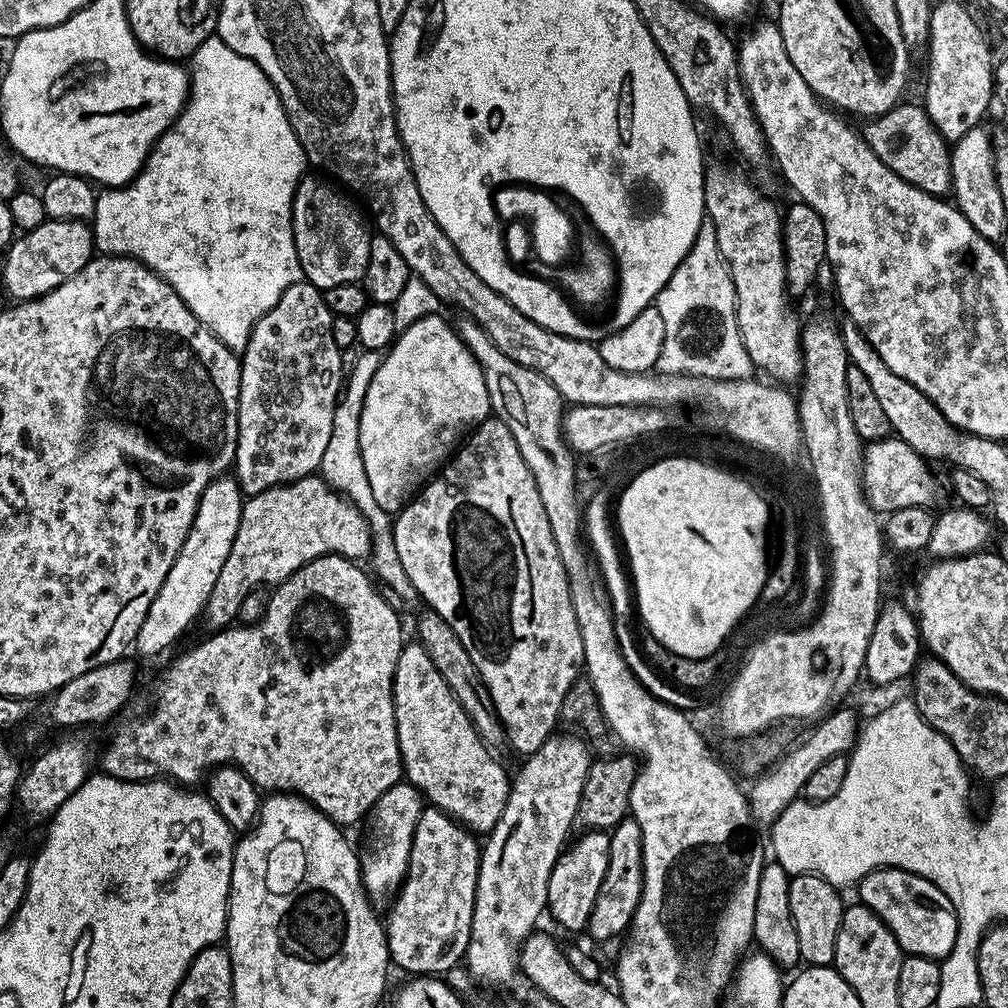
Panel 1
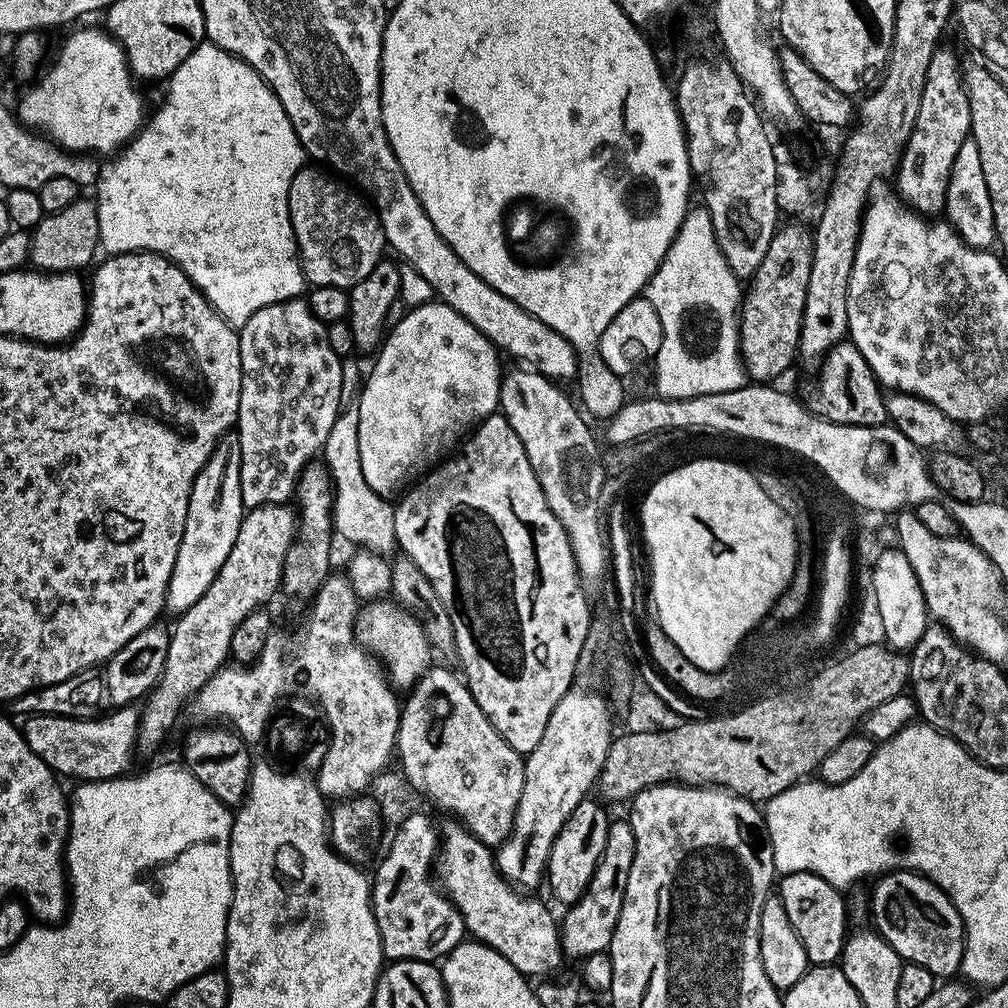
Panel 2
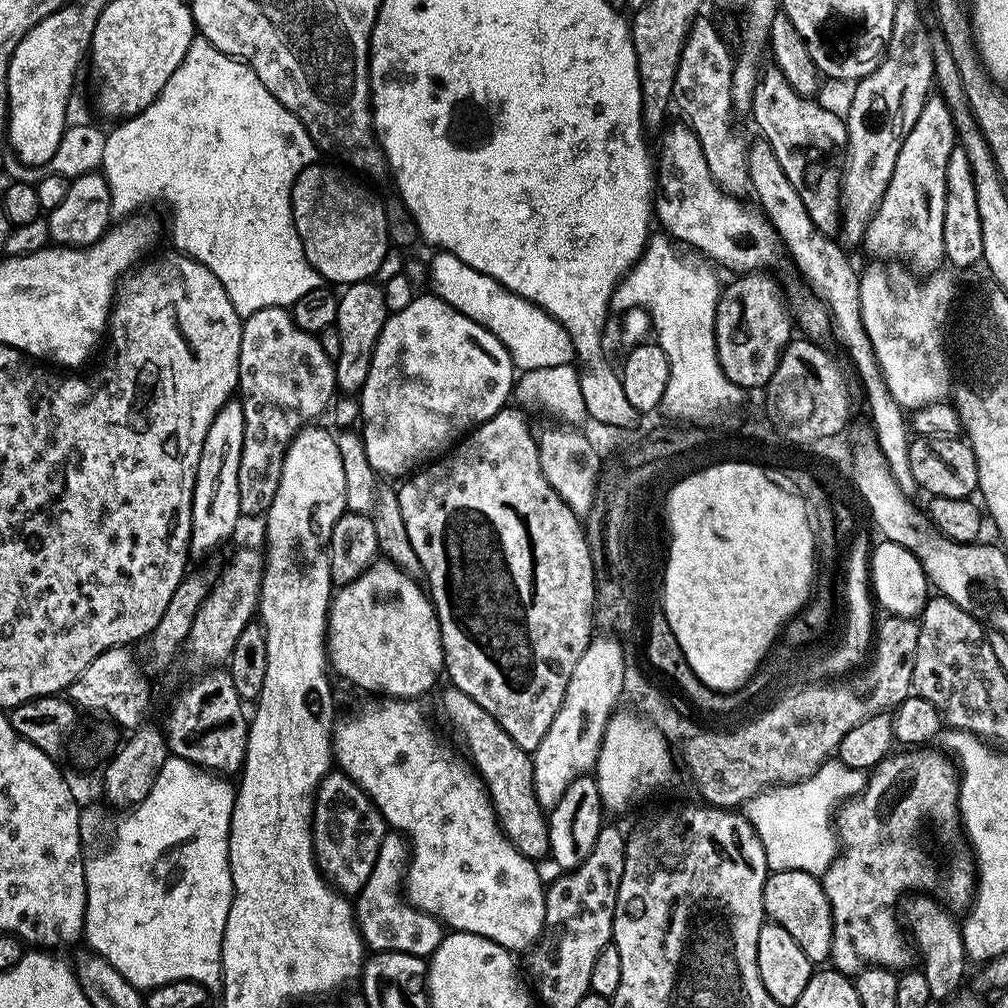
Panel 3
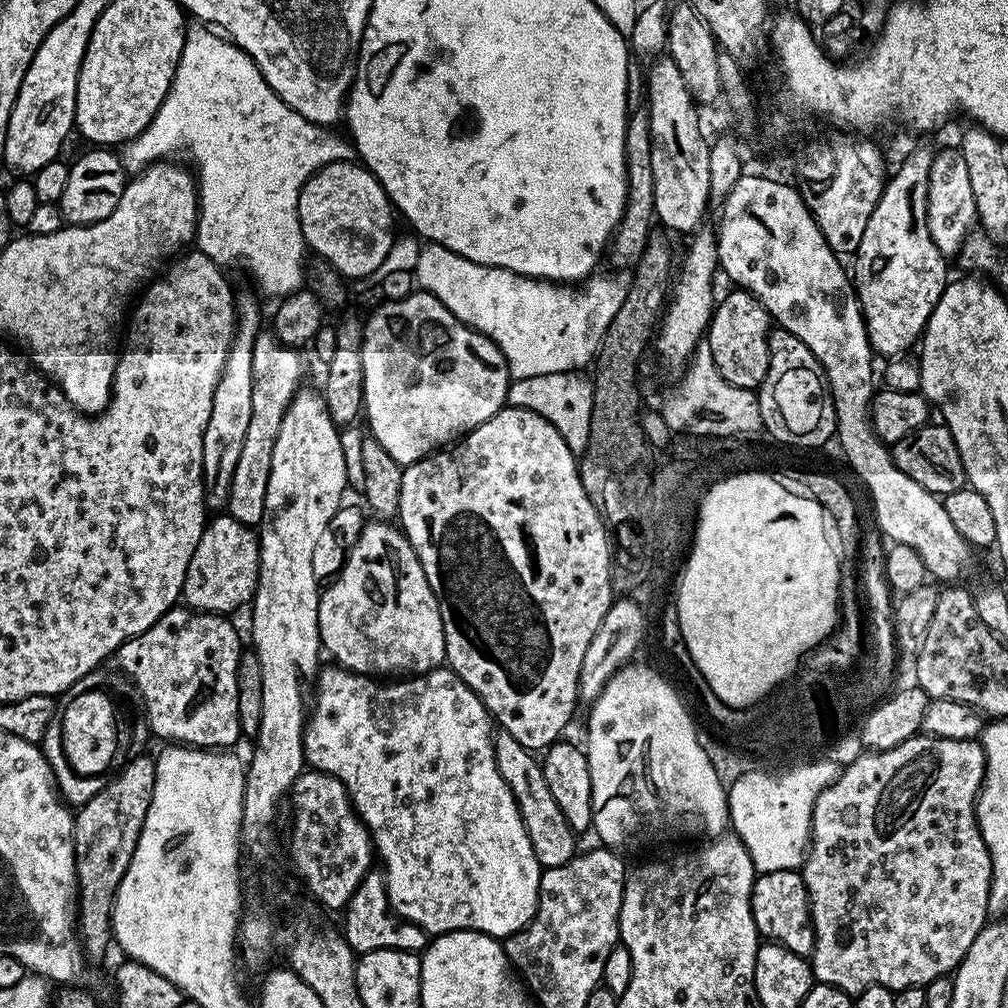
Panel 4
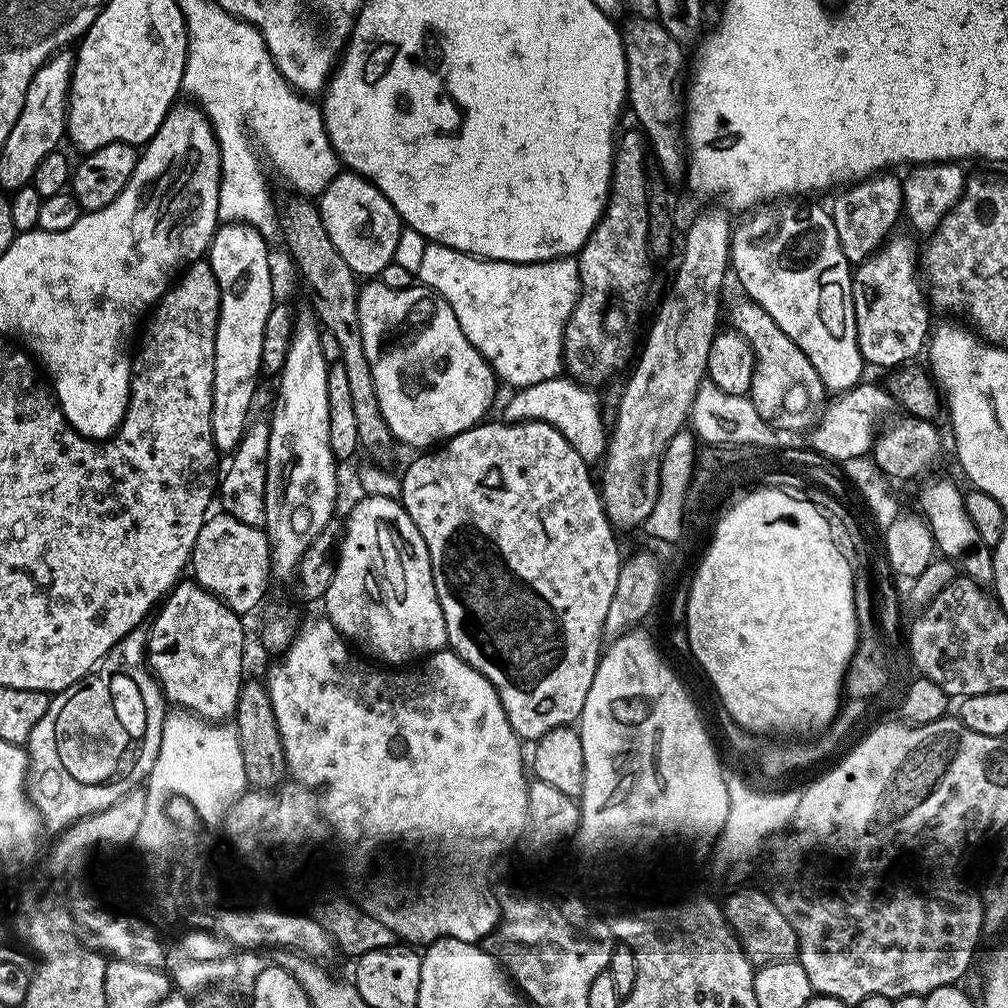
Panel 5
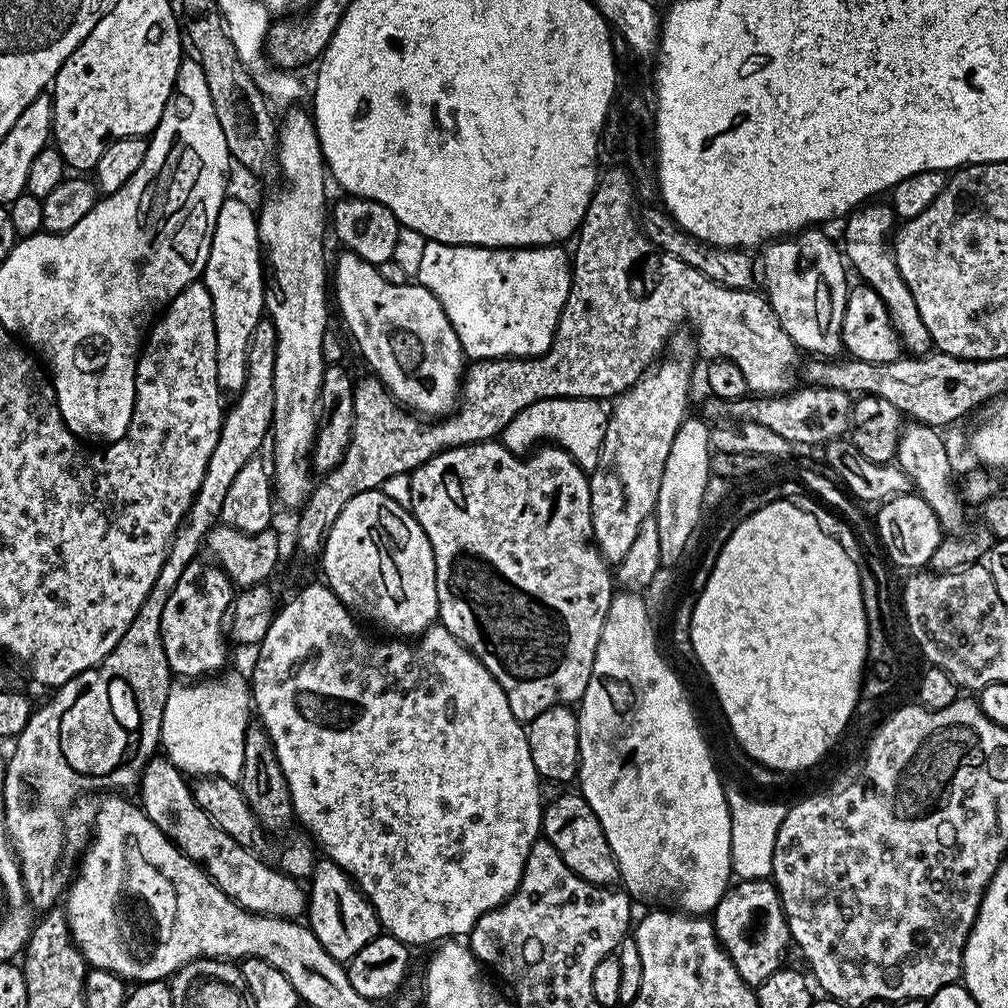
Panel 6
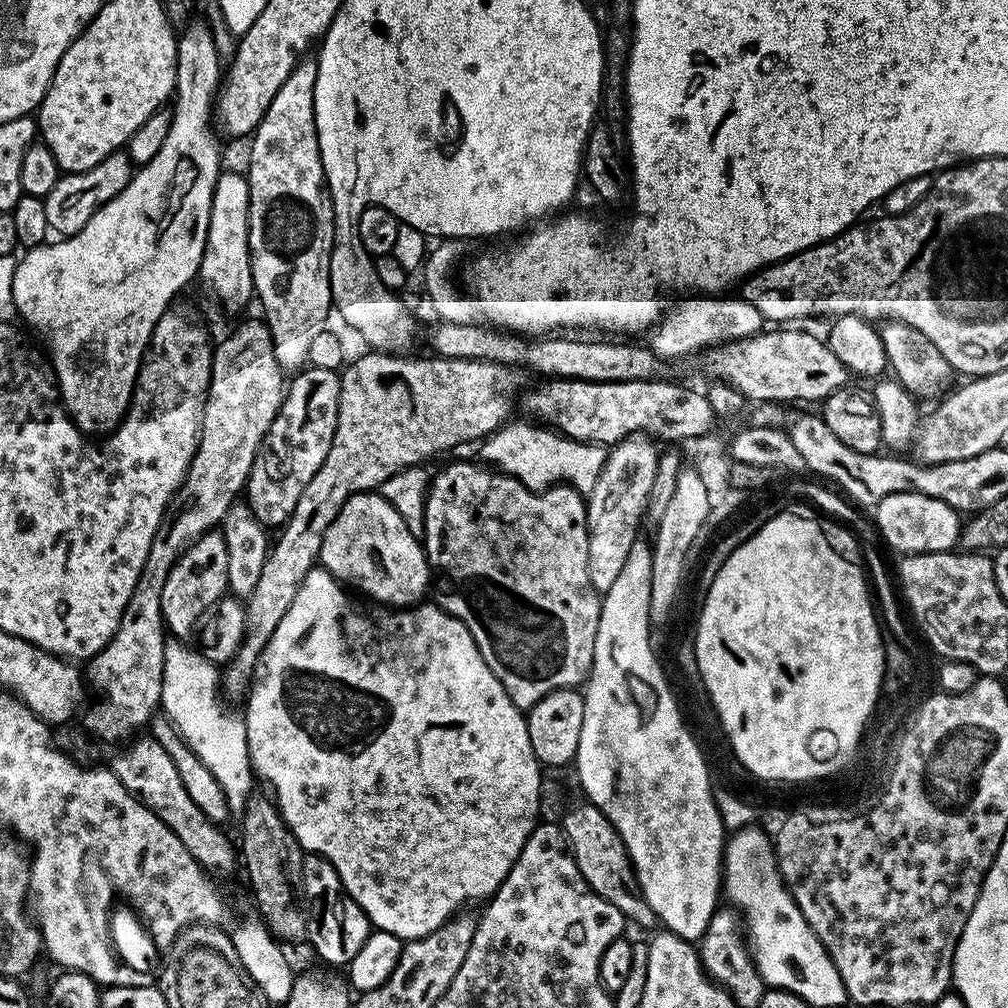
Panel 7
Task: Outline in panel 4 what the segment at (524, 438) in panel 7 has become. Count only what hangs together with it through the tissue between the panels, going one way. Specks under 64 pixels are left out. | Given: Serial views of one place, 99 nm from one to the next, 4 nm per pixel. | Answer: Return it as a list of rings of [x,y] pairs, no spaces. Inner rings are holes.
[[[573,373],[562,374],[544,374],[536,378],[526,378],[513,381],[508,387],[507,403],[511,407],[526,408],[552,423],[555,428],[562,434],[564,441],[571,446],[574,453],[580,454],[587,446],[587,440],[590,430],[590,412],[593,402],[592,387],[589,381],[584,382],[582,377]]]

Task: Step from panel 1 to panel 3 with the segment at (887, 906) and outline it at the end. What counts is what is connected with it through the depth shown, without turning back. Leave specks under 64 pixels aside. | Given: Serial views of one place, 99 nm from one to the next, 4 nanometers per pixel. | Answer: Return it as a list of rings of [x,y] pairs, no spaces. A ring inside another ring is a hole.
[[[910,894],[903,897],[897,905],[897,915],[919,957],[920,954],[922,956],[922,970],[926,974],[933,1001],[944,1002],[955,997],[961,991],[960,983],[964,980],[964,966],[967,966],[968,959],[963,931],[957,920],[955,922],[952,918],[953,913],[931,895]]]

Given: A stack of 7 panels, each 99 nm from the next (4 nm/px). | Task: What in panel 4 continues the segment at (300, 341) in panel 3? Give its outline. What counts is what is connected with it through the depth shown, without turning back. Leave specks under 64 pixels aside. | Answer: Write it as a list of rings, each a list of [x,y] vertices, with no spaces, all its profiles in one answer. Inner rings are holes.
[[[262,330],[254,342],[254,386],[252,388],[250,423],[246,439],[242,441],[242,454],[238,466],[234,466],[234,478],[230,482],[227,515],[249,526],[259,525],[266,510],[266,486],[270,482],[270,470],[274,458],[274,442],[282,426],[282,418],[290,402],[301,391],[300,379],[304,376],[304,360],[295,348],[280,343],[275,332]]]

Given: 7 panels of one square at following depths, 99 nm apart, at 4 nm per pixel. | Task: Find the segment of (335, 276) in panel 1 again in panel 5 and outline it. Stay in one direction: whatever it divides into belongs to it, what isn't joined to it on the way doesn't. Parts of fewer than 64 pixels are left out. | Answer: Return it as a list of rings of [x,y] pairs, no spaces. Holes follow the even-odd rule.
[[[341,170],[324,187],[318,197],[322,226],[334,242],[334,250],[342,254],[346,266],[360,278],[376,278],[388,264],[393,263],[395,247],[402,229],[400,215],[390,202],[365,178],[351,170]]]

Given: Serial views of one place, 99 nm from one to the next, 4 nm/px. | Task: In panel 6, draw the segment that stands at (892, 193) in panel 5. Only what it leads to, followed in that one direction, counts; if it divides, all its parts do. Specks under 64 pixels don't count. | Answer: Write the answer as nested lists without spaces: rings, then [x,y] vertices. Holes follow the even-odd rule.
[[[870,202],[861,205],[845,219],[844,236],[848,240],[842,244],[847,263],[858,272],[858,277],[869,288],[882,298],[887,312],[891,316],[892,325],[900,336],[901,347],[909,355],[924,355],[933,351],[934,345],[926,324],[918,313],[917,303],[910,294],[909,287],[898,270],[895,253],[892,251],[890,239],[896,226],[895,212],[887,203]]]

